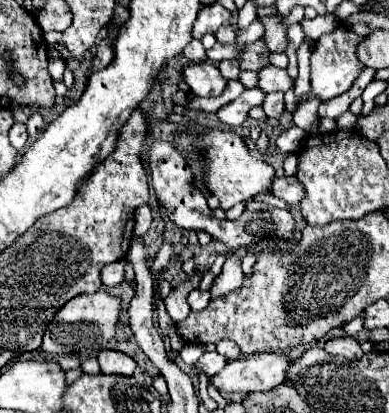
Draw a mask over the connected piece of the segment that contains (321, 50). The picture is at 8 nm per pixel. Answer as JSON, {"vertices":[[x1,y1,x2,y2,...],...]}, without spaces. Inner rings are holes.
{"vertices":[[337,27,333,33,323,35,317,43,315,49,311,53,311,87,303,97,297,97,297,105,307,101,307,99,319,99,319,101,327,101,333,99,337,95,343,95,345,91,351,89,353,81,359,77,359,73,365,69,363,63,359,63,357,55,355,55,355,45,361,43,363,37,355,35,351,31,347,31,345,27]]}

